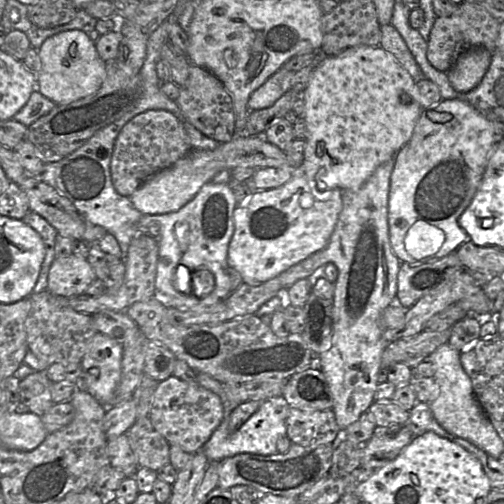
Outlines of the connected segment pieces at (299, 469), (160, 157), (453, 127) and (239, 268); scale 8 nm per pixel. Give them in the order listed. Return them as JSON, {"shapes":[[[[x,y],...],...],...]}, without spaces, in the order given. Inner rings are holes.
{"shapes":[[[[291,443],[285,453],[273,455],[243,453],[226,457],[219,461],[217,487],[230,490],[236,485],[244,485],[264,494],[295,497],[312,487],[323,477],[329,476],[334,450],[332,444],[307,448]]],[[[148,110],[133,117],[119,132],[110,162],[115,190],[130,197],[153,174],[171,166],[191,150],[182,123],[169,111]]],[[[442,99],[437,104],[422,111],[414,131],[408,142],[399,150],[395,157],[395,165],[390,178],[388,199],[388,227],[392,251],[401,263],[419,265],[443,258],[456,251],[464,242],[469,241],[467,233],[459,226],[458,218],[471,203],[483,178],[489,156],[500,137],[497,136],[493,124],[479,111],[459,99]]],[[[295,169],[291,179],[284,185],[253,192],[246,202],[237,205],[234,210],[235,229],[228,246],[227,263],[241,275],[244,283],[264,283],[322,250],[329,242],[342,208],[341,189],[320,190],[314,179],[307,178],[301,169]]]]}

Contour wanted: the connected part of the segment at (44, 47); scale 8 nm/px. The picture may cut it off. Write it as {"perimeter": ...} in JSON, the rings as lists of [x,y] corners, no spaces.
{"perimeter":[[[67,30],[48,37],[38,49],[41,69],[35,90],[56,105],[70,104],[95,94],[106,76],[106,62],[99,56],[95,42],[82,30]]]}

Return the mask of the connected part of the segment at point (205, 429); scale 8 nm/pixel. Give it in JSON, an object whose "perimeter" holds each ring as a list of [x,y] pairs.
{"perimeter":[[[171,375],[159,382],[152,400],[150,419],[156,430],[168,441],[170,445],[177,445],[188,453],[196,453],[210,439],[213,432],[221,424],[224,408],[221,398],[215,392],[206,389],[198,382],[187,382]]]}

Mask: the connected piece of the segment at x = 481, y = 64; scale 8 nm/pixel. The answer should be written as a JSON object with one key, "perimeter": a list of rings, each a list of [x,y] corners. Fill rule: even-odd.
{"perimeter":[[[474,48],[461,53],[447,71],[451,86],[458,92],[468,92],[482,81],[491,63],[492,52]]]}

